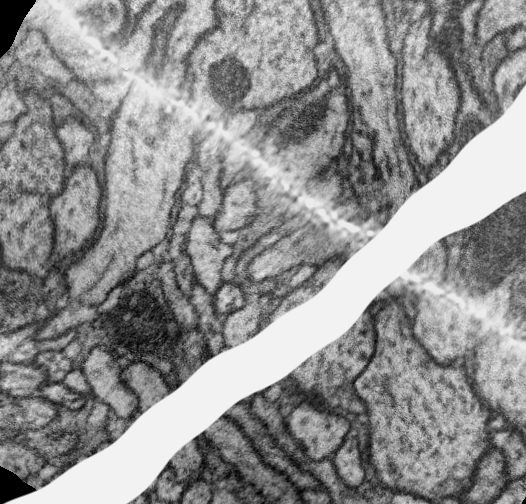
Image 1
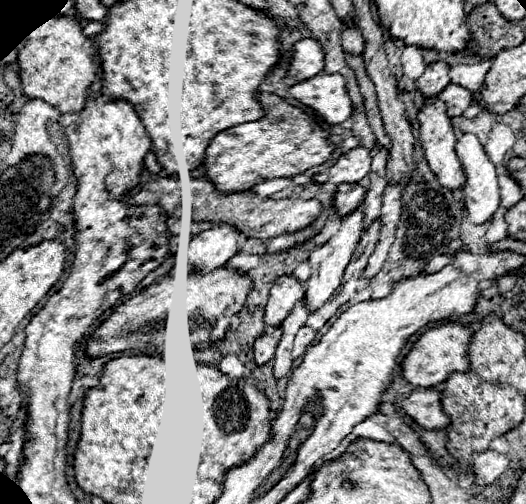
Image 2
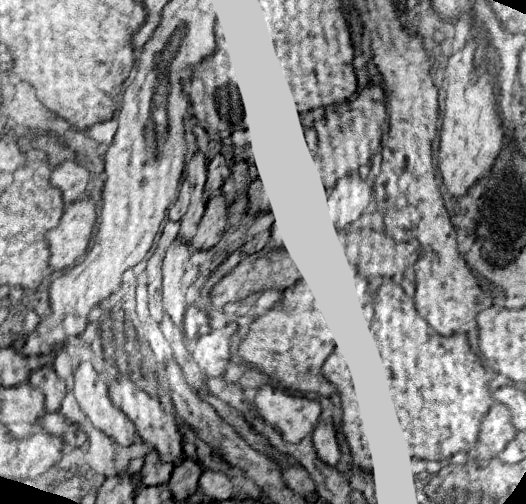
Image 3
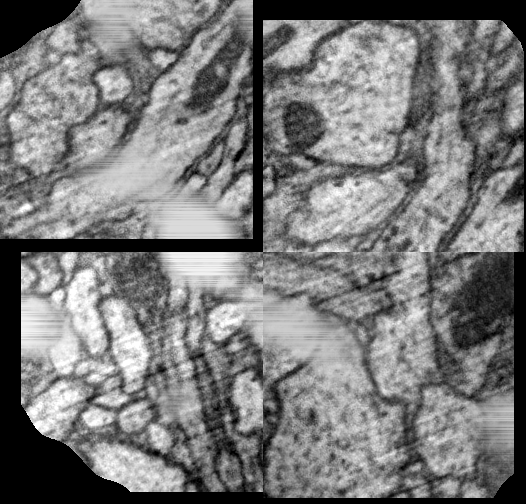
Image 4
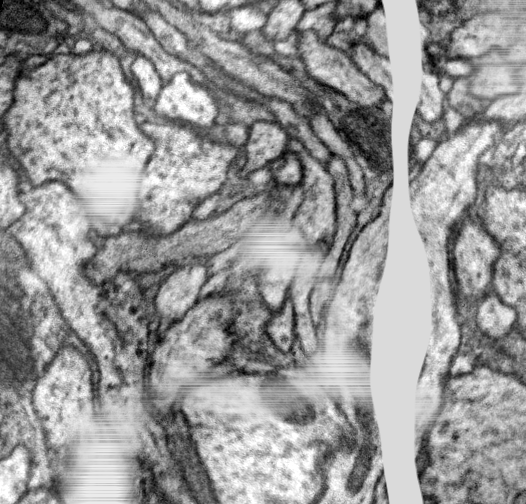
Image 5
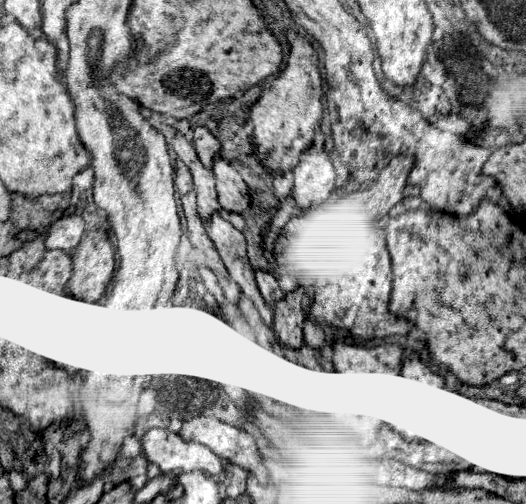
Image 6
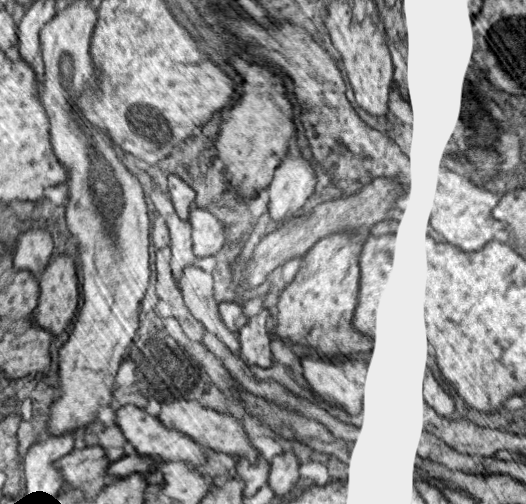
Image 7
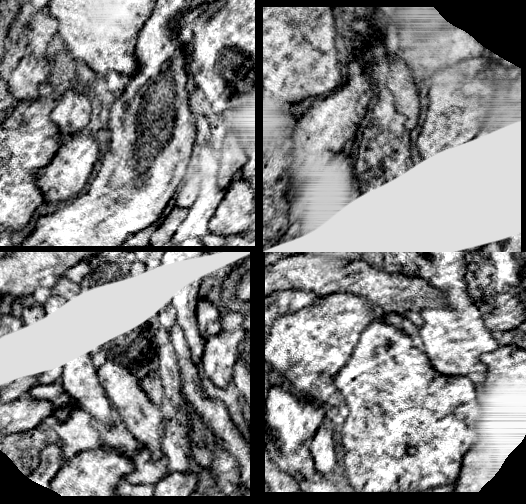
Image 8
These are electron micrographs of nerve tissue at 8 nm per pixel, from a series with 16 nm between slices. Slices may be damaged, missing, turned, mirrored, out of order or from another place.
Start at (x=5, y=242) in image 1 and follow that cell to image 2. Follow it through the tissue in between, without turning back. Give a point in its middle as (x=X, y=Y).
(x=491, y=399)

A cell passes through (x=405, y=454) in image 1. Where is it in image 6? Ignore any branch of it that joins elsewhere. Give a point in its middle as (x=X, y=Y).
(x=490, y=310)

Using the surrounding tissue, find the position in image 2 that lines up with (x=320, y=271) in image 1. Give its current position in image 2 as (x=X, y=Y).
(x=248, y=184)

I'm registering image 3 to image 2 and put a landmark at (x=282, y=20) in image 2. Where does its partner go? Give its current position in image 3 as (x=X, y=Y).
(x=356, y=470)

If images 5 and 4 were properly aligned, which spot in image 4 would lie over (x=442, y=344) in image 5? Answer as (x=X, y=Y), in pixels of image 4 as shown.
(x=171, y=87)

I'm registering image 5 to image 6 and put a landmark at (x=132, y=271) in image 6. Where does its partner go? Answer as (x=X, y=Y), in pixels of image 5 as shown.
(x=438, y=228)

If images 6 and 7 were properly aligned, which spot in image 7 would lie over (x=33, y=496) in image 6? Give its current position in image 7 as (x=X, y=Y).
(x=3, y=434)

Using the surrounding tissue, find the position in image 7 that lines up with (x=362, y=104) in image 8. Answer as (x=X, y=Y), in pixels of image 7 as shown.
(x=279, y=95)

